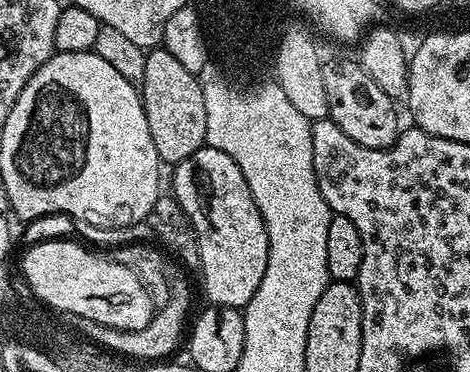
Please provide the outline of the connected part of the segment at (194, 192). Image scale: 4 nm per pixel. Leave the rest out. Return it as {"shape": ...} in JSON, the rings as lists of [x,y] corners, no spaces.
{"shape":[[[205,144],[186,160],[175,163],[173,170],[176,171],[172,174],[170,194],[178,200],[182,212],[186,212],[192,221],[200,253],[198,273],[204,281],[207,301],[214,306],[247,306],[250,296],[258,292],[258,284],[262,284],[262,276],[266,272],[268,237],[262,212],[258,212],[258,204],[254,204],[254,196],[246,184],[246,176],[242,176],[242,168],[238,168],[238,164],[234,164],[226,152]]]}

